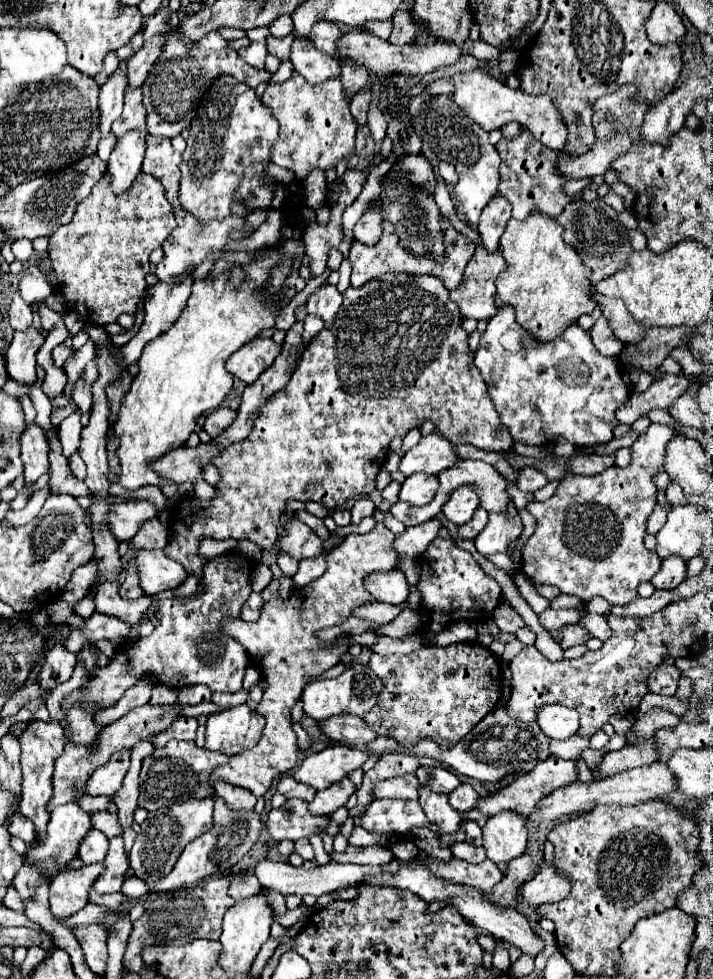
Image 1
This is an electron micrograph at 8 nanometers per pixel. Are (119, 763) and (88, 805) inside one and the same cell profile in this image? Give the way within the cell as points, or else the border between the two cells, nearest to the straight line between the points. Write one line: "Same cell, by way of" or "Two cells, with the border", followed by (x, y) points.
Two cells, with the border (86, 793), (96, 797), (112, 797)

